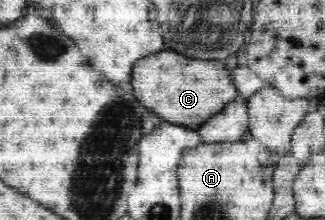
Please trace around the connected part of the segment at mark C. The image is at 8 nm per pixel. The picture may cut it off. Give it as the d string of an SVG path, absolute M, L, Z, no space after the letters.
M162 51L140 59L132 69L131 85L136 99L144 107L148 107L163 121L170 121L190 130L197 130L239 96L232 72L222 61L197 60L175 51Z

